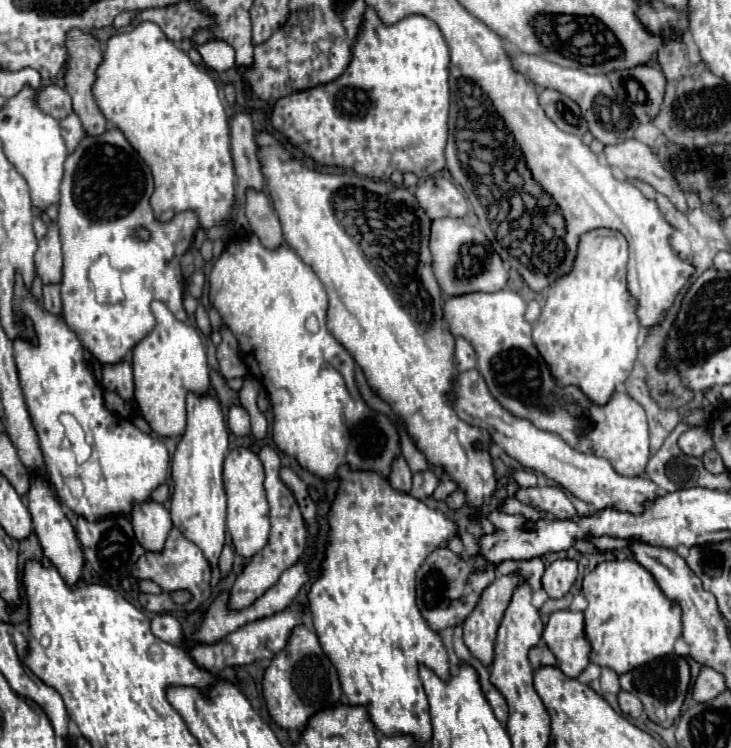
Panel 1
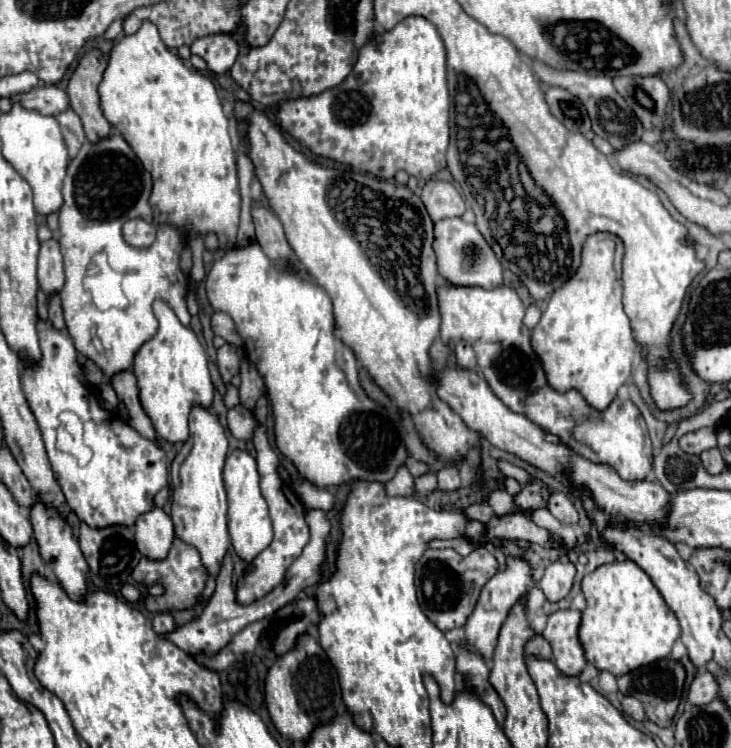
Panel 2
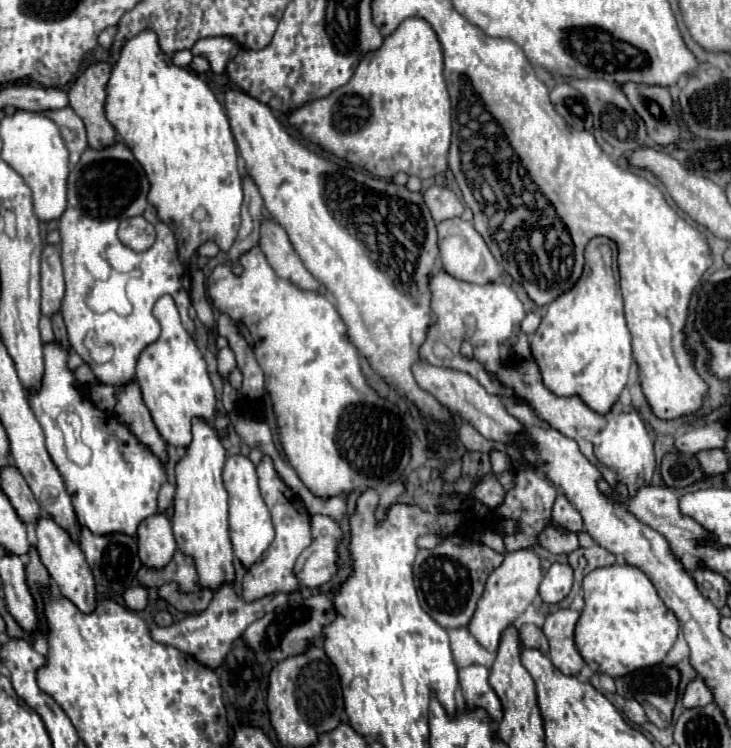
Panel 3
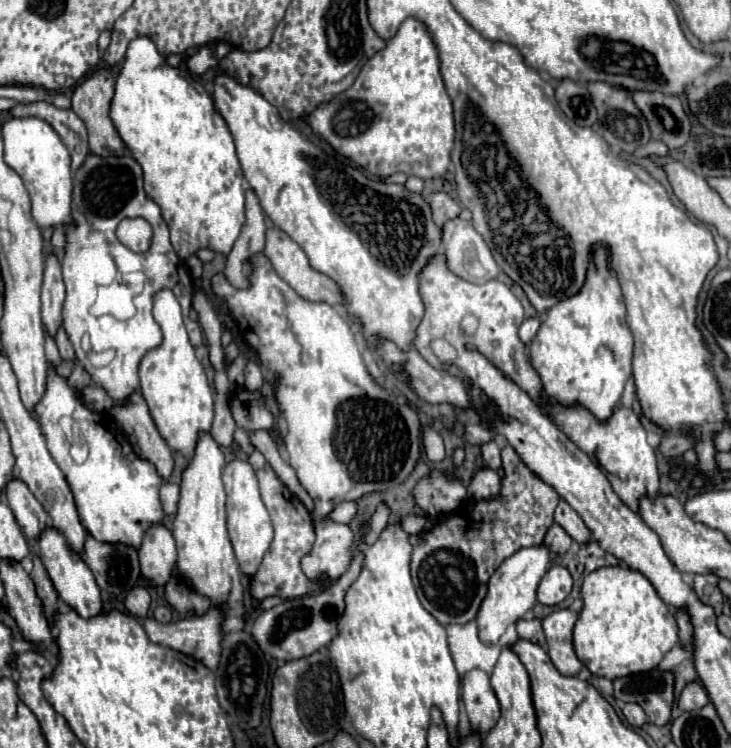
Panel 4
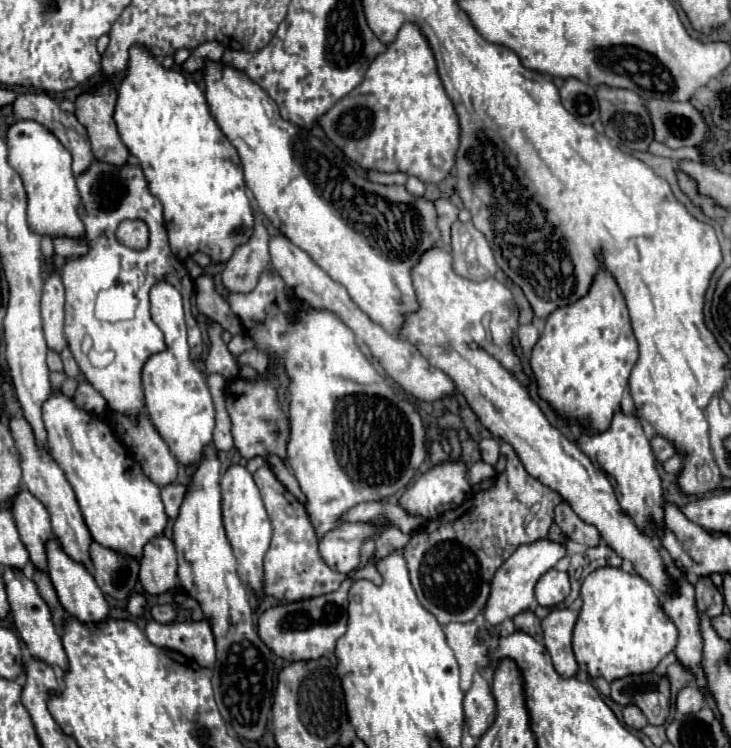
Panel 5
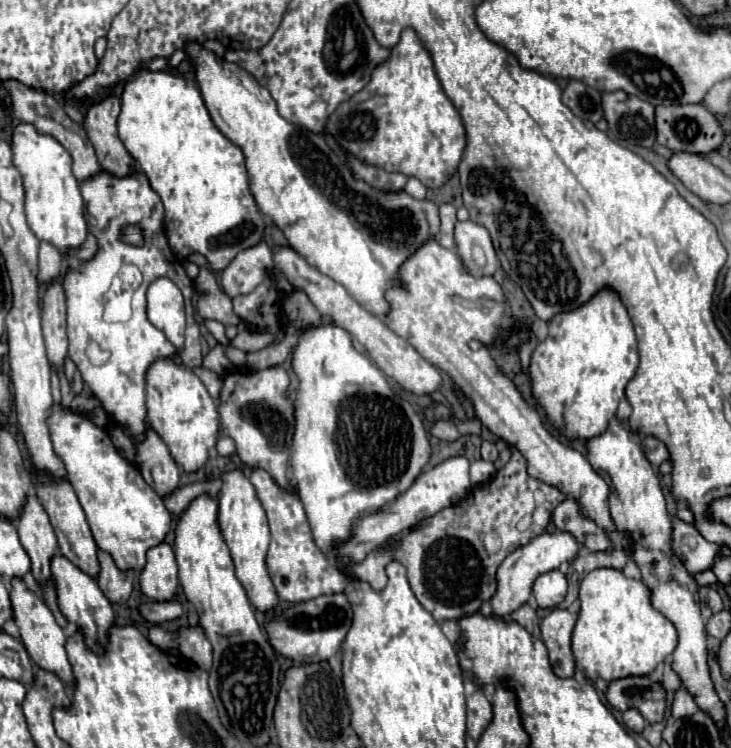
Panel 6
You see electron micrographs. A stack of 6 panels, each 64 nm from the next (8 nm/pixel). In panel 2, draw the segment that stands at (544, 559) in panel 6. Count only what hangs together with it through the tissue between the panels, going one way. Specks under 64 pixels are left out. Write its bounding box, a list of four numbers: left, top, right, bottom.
[464,558,534,660]

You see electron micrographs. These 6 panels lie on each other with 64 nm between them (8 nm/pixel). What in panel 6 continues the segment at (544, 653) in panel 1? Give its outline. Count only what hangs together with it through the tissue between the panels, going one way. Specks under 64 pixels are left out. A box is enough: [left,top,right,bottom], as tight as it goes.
[510,604,540,638]

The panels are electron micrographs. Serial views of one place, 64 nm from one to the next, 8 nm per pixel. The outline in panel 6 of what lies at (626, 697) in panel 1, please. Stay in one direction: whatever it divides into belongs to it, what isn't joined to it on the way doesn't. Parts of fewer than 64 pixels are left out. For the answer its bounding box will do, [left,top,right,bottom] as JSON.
[622,708,646,732]

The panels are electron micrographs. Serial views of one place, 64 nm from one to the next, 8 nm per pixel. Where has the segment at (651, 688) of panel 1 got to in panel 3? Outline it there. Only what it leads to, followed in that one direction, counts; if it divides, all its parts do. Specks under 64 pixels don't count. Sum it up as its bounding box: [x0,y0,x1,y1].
[616,666,680,728]

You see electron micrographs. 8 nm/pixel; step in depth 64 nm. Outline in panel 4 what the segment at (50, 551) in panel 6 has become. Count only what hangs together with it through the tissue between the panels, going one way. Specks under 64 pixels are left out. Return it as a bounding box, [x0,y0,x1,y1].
[4,478,48,538]

